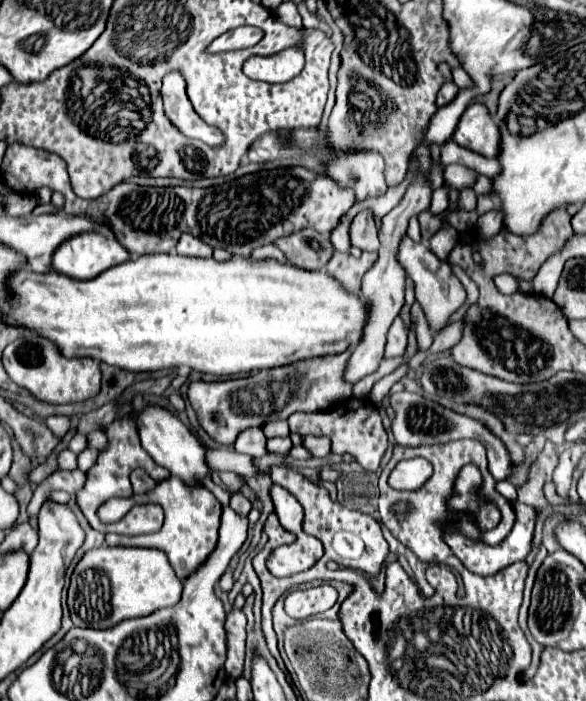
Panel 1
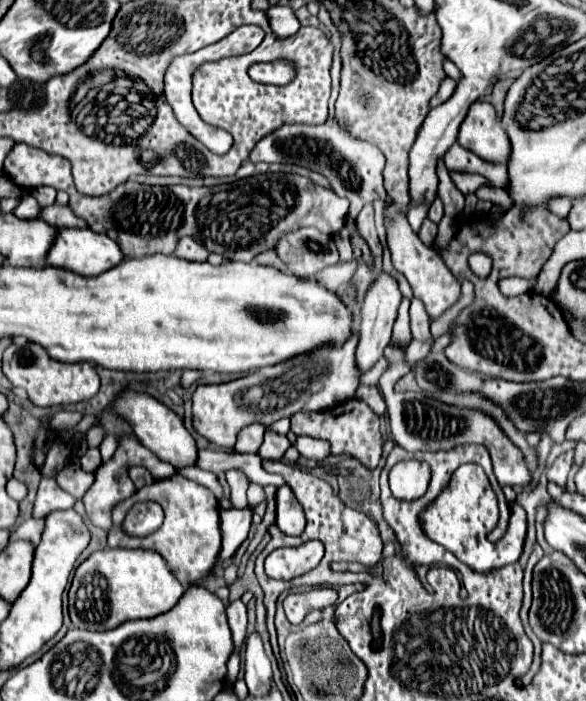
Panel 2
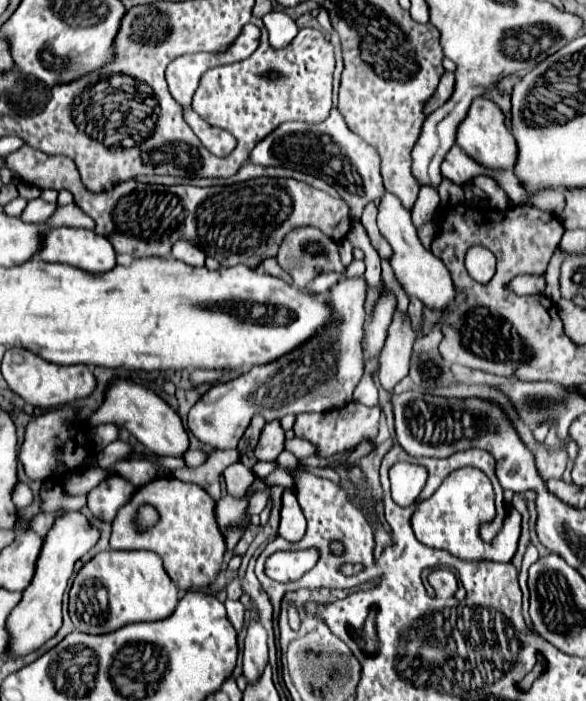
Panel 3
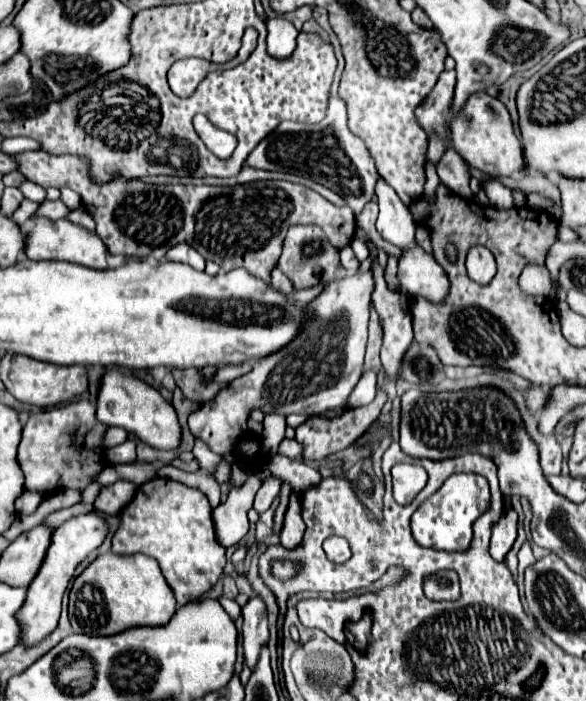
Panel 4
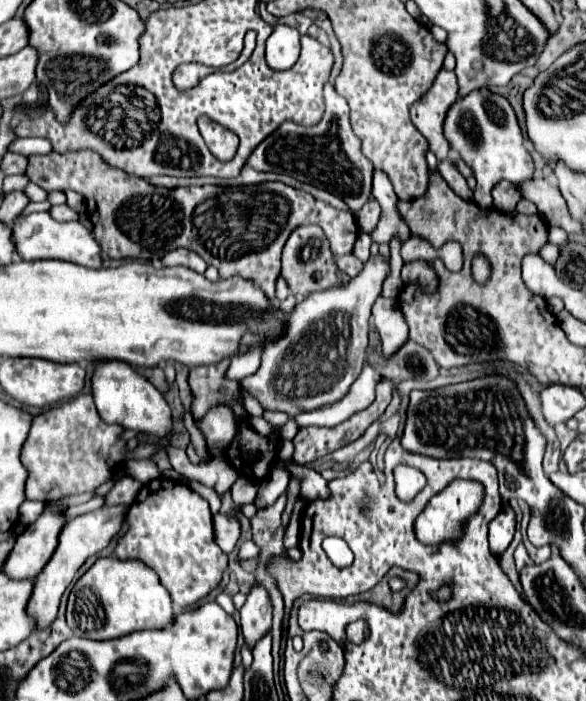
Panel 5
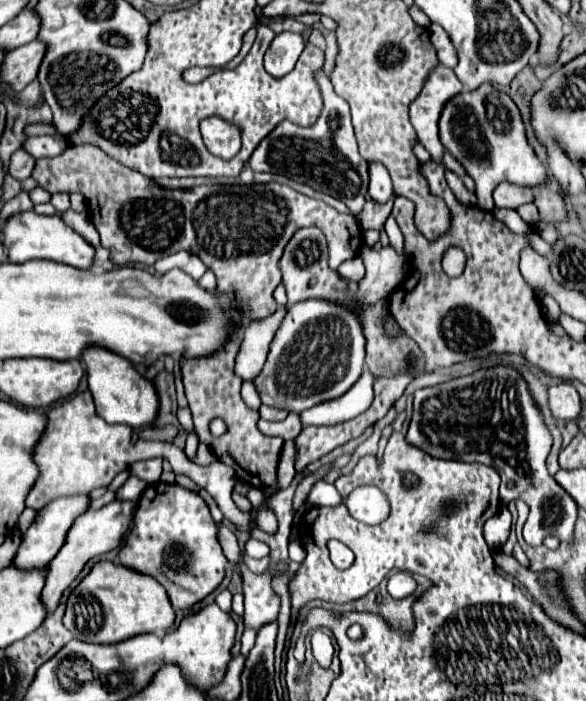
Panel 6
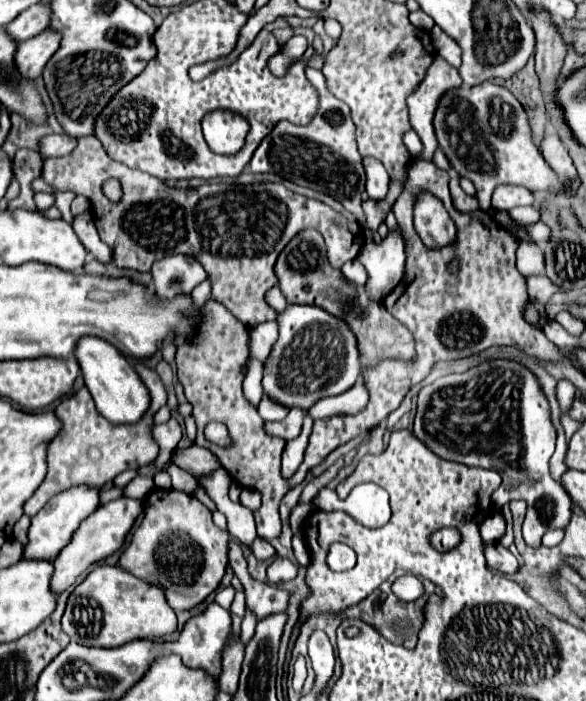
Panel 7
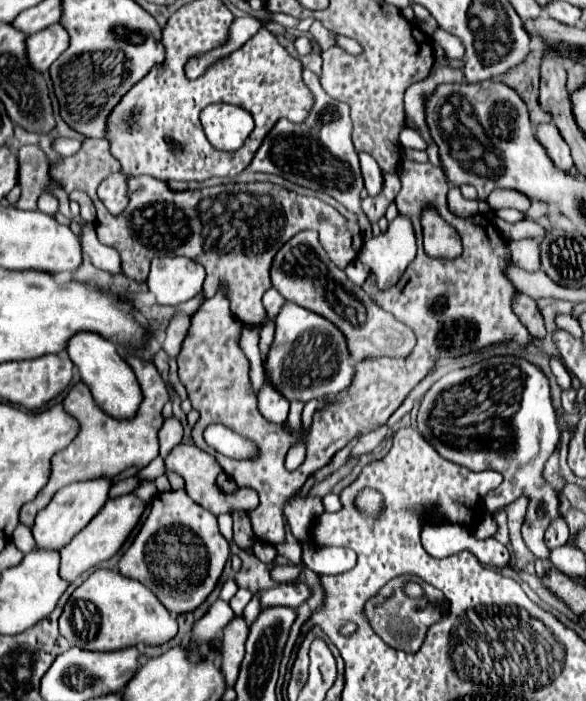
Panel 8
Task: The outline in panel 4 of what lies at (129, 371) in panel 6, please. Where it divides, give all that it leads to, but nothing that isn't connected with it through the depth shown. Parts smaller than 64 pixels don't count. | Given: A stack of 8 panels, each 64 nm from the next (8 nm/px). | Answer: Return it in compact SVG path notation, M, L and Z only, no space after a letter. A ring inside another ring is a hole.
M110 370L102 376L102 386L96 404L96 418L106 426L124 428L126 432L134 434L138 440L156 450L174 450L182 442L182 430L172 404L166 402L160 396L160 392L148 386L146 382L134 376L124 376L118 370Z

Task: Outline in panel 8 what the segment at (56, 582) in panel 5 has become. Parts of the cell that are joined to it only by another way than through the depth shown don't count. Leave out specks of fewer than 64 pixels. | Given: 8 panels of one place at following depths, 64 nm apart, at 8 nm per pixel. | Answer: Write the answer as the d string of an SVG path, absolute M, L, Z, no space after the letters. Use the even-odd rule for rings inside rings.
M124 494L124 496L114 498L114 500L108 500L104 504L104 508L94 516L94 520L90 520L90 524L86 524L72 538L72 542L62 548L62 552L60 552L60 576L70 584L84 570L90 570L94 564L112 558L122 548L128 534L134 530L134 526L140 520L144 508L146 508L146 504L140 498L136 498L134 494Z

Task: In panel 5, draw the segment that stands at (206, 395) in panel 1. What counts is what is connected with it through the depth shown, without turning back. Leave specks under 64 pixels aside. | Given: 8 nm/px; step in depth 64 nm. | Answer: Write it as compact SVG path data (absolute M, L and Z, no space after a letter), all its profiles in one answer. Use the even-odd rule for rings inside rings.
M374 256L364 264L364 270L358 276L348 280L348 284L314 292L306 296L300 304L296 304L294 312L290 314L290 320L286 320L288 322L286 334L274 344L268 344L266 350L262 352L260 368L252 376L240 380L240 400L244 400L244 394L252 394L262 404L264 410L286 412L288 416L296 416L300 412L318 410L322 406L340 402L350 392L350 386L356 382L364 366L368 350L368 320L372 316L370 308L382 290L386 274L388 274L388 262L382 260L380 256ZM230 402L216 404L206 412L206 416L196 420L194 424L206 438L206 444L214 456L224 454L224 450L232 444L238 432L238 418Z

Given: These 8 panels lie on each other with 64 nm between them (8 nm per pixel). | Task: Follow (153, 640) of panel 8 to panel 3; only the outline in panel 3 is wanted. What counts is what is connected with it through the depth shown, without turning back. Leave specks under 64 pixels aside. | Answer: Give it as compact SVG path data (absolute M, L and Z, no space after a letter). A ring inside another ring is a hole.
M106 550L86 562L70 588L70 618L78 632L108 634L132 622L154 622L170 616L180 588L168 580L162 558L146 550Z

